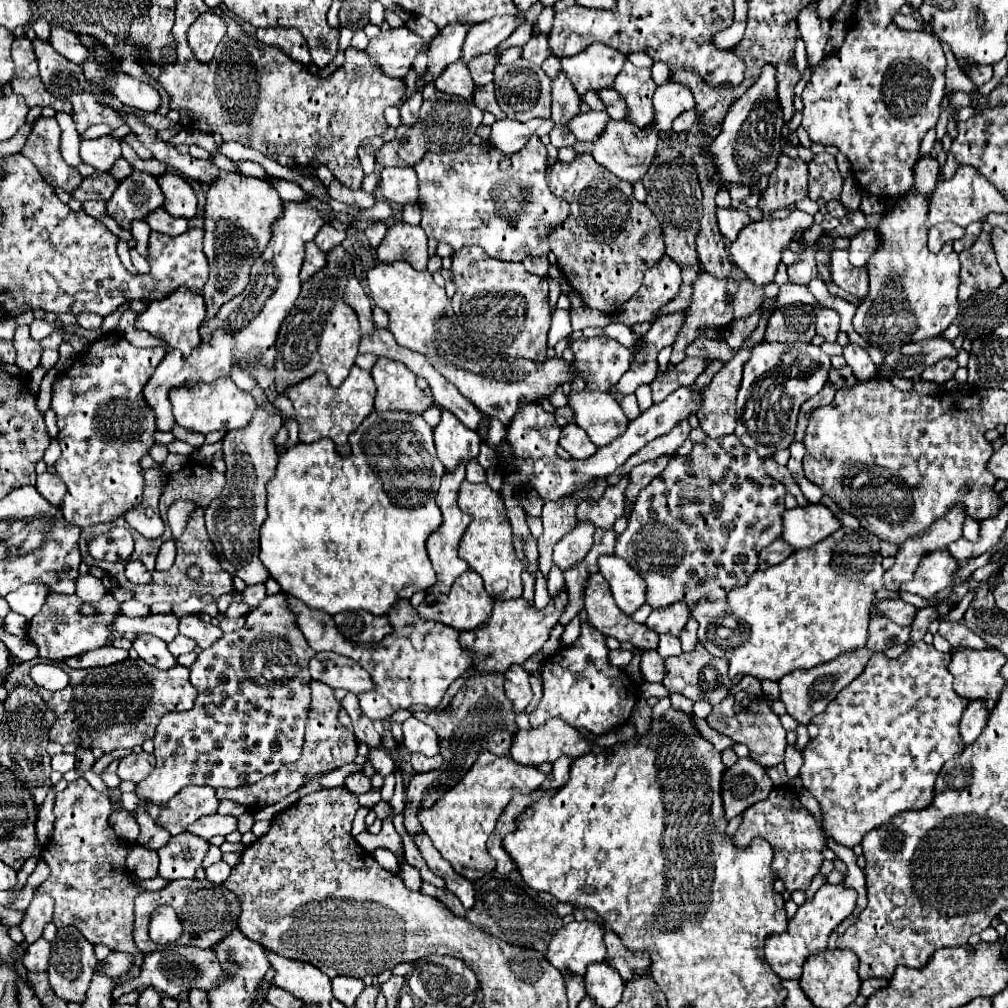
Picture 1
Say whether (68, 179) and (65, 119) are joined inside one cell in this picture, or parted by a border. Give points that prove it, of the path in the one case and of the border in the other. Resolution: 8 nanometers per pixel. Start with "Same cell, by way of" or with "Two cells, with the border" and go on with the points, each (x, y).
Two cells, with the border (55, 117), (58, 120), (61, 129), (61, 156), (64, 158), (64, 161), (68, 163), (68, 165), (78, 168)

